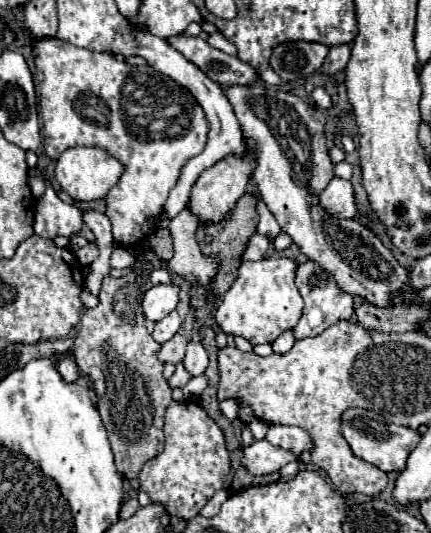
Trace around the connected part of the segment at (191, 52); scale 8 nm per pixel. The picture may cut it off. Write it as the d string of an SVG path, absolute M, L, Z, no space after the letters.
M177 35L169 39L169 45L181 51L219 85L251 85L259 81L259 73L255 67L241 61L239 57L209 47L209 43L201 37Z

